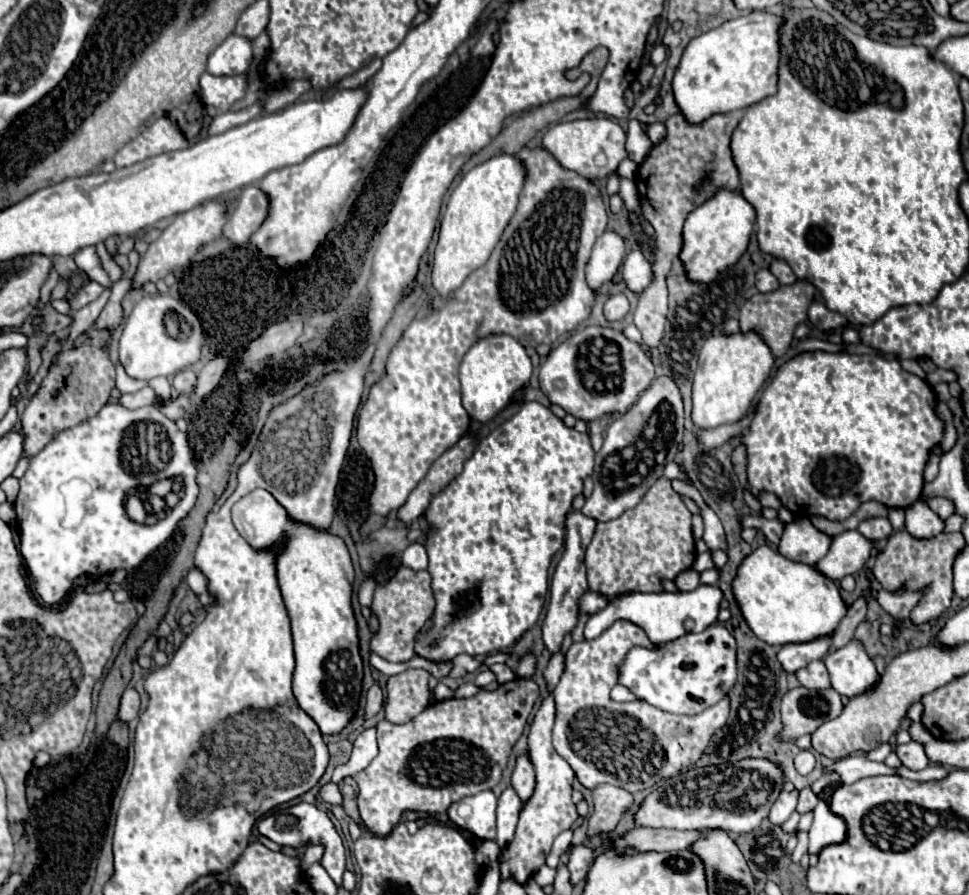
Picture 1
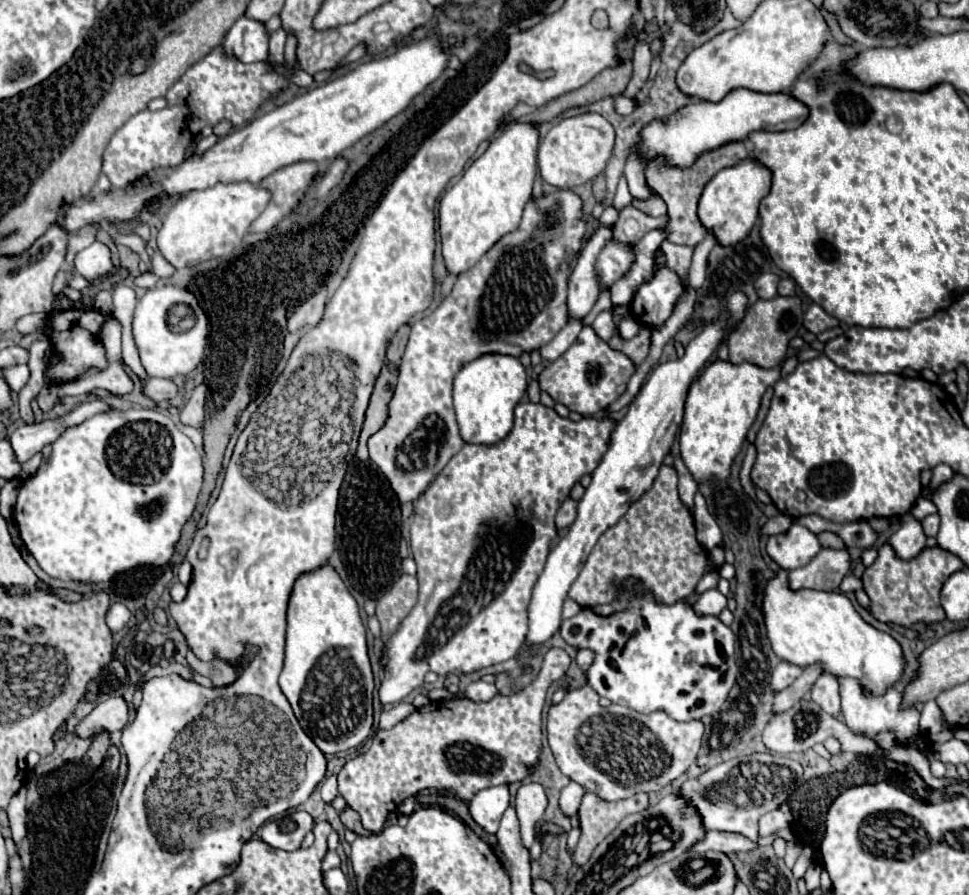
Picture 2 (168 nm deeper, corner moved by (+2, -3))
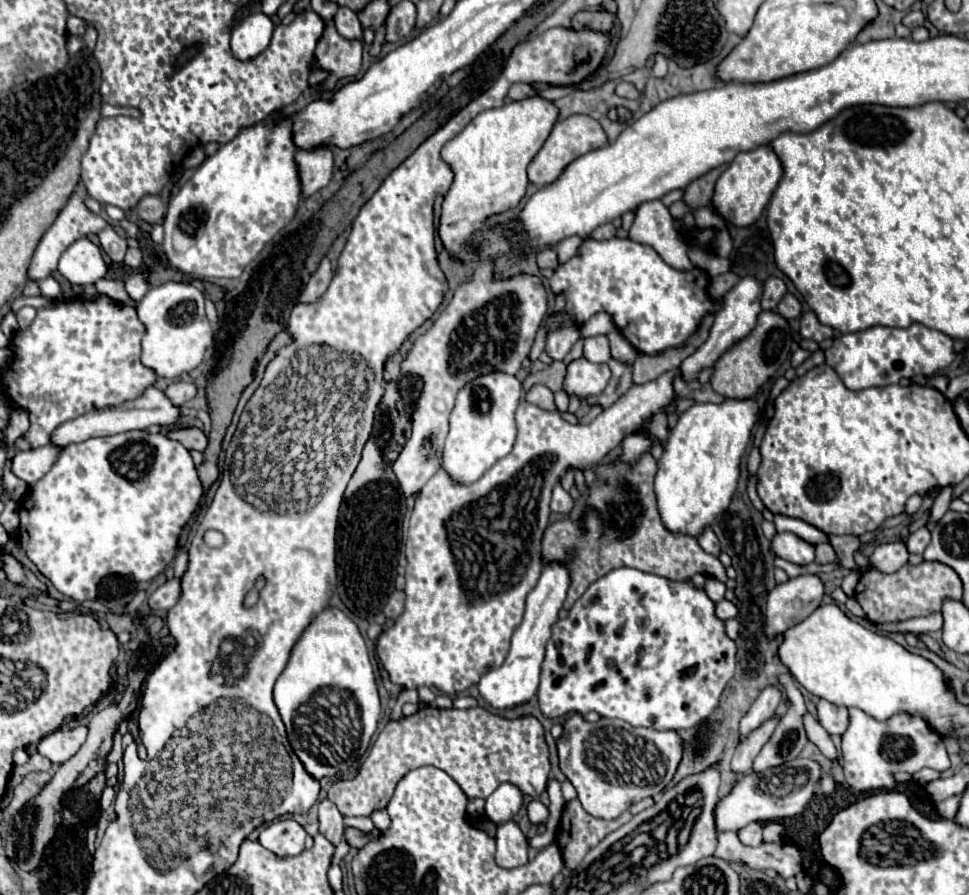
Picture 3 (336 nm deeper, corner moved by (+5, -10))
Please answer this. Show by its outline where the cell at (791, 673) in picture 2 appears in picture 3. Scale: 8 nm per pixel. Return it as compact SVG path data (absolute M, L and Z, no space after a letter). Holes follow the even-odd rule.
M773 686L765 688L759 698L753 702L749 712L739 722L739 740L745 740L753 730L757 730L765 720L769 720L781 702L781 692Z

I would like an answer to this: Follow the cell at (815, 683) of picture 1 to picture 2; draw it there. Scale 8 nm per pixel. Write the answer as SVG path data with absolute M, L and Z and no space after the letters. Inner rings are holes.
M826 673L818 677L812 687L812 701L816 701L826 713L838 717L840 715L840 695L838 695L838 681L828 677Z

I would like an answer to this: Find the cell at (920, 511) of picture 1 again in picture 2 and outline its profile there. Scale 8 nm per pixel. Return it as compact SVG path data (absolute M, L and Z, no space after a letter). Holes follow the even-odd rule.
M912 513L902 515L900 527L888 539L888 543L892 543L892 547L900 559L916 557L926 547L926 533L922 529L922 523Z

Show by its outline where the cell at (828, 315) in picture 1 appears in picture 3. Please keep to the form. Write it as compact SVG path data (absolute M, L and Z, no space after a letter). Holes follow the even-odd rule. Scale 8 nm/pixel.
M805 312L801 316L801 338L821 342L825 338L833 338L833 334L835 334L835 330L831 326L821 324L813 312Z

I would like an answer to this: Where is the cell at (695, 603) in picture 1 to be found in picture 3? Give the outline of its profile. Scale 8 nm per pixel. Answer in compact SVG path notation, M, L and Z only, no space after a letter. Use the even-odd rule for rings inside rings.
M721 600L721 602L717 602L717 610L715 610L715 614L721 618L721 620L729 620L729 618L735 618L737 616L737 606L733 604L733 602L729 602L729 600Z

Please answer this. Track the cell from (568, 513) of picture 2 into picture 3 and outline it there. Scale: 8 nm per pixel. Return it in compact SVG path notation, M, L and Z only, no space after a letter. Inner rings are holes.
M555 484L553 488L553 498L551 498L551 510L557 512L557 514L563 514L567 516L573 508L573 498L569 496L569 492L563 490L561 484Z

